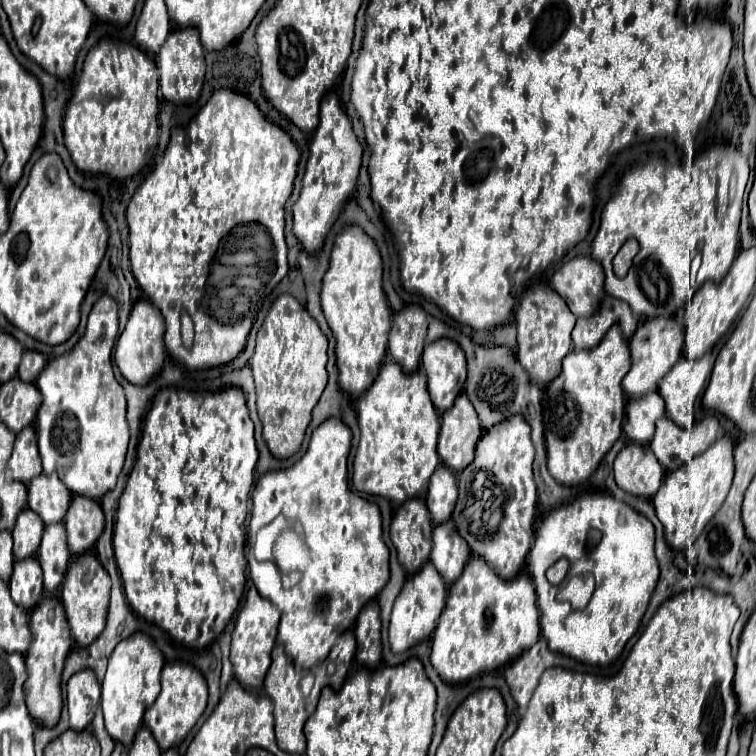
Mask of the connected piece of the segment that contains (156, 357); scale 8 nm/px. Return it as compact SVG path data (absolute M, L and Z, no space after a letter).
M150 301L134 303L126 329L116 343L116 365L130 383L146 385L146 381L150 381L152 375L156 375L162 369L164 357L166 357L166 351L162 345L162 329L164 329L162 313L158 313L158 309Z

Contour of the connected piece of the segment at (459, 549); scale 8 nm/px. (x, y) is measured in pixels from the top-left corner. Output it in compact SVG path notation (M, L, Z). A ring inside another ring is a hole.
M448 519L436 525L432 533L430 561L448 585L458 579L458 573L462 573L468 559L470 559L470 547L460 537L454 521Z

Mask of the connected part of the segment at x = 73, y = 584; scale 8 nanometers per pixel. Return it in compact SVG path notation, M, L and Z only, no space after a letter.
M82 553L72 557L64 573L64 581L60 585L60 597L76 643L82 647L90 645L90 641L94 641L98 633L104 629L106 605L110 601L110 575L92 553Z

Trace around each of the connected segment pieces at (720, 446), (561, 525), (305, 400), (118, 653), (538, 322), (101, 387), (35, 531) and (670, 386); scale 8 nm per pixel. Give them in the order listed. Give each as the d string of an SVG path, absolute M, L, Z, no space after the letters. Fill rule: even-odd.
M720 435L704 453L682 465L680 469L670 471L664 477L664 483L660 485L658 493L654 495L654 507L658 513L658 519L664 525L666 541L674 549L690 547L702 529L708 525L712 515L720 509L724 503L732 477L734 477L734 441L726 435Z
M584 493L544 515L528 553L528 571L538 593L542 637L552 651L592 665L608 665L616 661L626 641L638 631L640 619L658 581L654 543L654 525L642 517L642 513L610 493ZM558 559L568 559L570 563L566 581L586 575L596 581L592 599L580 611L572 609L568 602L559 601L556 595L564 587L550 585L544 575Z
M280 295L258 331L256 351L250 359L258 395L258 417L264 423L264 439L270 453L278 459L292 457L302 447L310 413L328 381L326 349L328 341L312 315L292 295Z
M134 633L116 645L116 649L108 659L108 671L102 681L102 697L100 697L106 729L112 735L112 739L124 745L132 743L136 731L140 729L146 705L150 705L150 701L158 697L158 677L162 665L164 655L156 649L154 639L144 633Z
M550 285L530 287L520 297L514 315L518 325L518 361L528 371L532 381L538 381L540 387L546 387L560 373L562 359L570 351L570 333L576 317Z
M102 295L88 315L88 325L80 341L68 353L50 361L36 379L36 387L42 393L42 405L34 429L44 473L56 473L72 493L90 499L100 499L116 487L130 437L124 389L112 371L116 333L116 301Z
M22 509L22 513L16 517L16 525L12 529L14 535L14 557L26 559L38 551L40 539L44 531L44 521L32 511Z
M710 353L702 355L696 361L682 357L658 385L658 391L666 401L666 415L684 429L690 429L690 425L694 423L692 411L708 385L710 371Z

